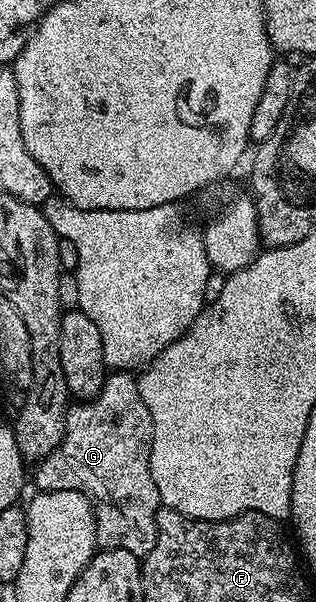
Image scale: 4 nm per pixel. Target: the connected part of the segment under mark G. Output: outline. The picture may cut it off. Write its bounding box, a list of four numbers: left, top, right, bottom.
[35,372,162,556]

